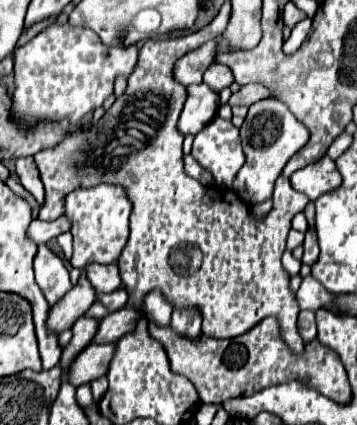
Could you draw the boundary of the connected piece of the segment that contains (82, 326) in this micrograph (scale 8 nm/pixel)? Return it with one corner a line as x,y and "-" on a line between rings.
78,318
76,320
76,324
72,326
72,340
70,340
70,344
62,350
62,360
60,360
60,364
62,364
62,370
66,372
68,368
68,364
74,360
74,354
78,354
78,350
82,350
82,348
86,348
88,344
90,344
90,340
94,338
94,334
96,334
96,328
98,328
98,320
92,320
92,318

